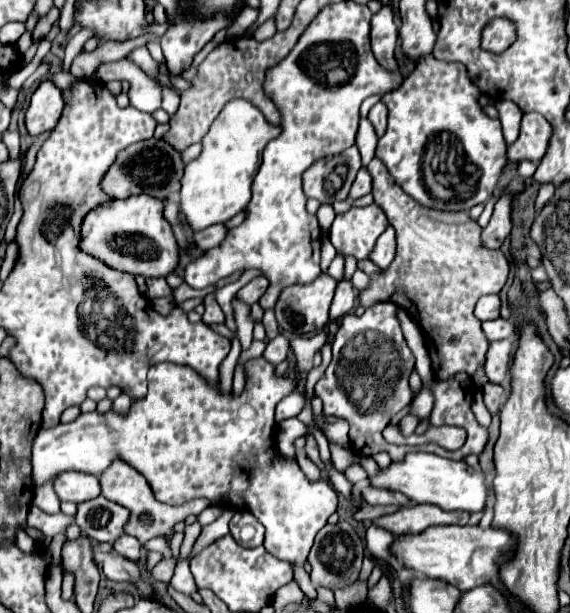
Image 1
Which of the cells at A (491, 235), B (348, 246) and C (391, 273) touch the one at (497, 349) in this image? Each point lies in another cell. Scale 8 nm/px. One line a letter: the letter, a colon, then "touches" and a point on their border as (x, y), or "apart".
A: apart
B: apart
C: touches (485, 354)

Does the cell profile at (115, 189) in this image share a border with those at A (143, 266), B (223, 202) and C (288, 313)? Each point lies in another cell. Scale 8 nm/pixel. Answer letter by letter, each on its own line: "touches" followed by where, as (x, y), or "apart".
A: touches (141, 193)
B: touches (181, 179)
C: apart

